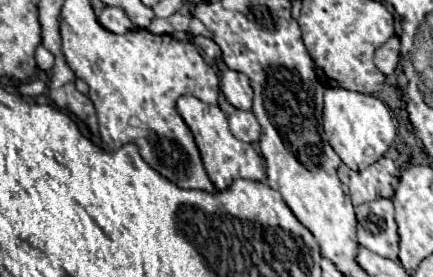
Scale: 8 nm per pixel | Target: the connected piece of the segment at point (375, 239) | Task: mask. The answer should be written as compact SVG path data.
M390 199L370 201L356 207L356 237L366 249L398 261L398 231L394 223L394 205Z

